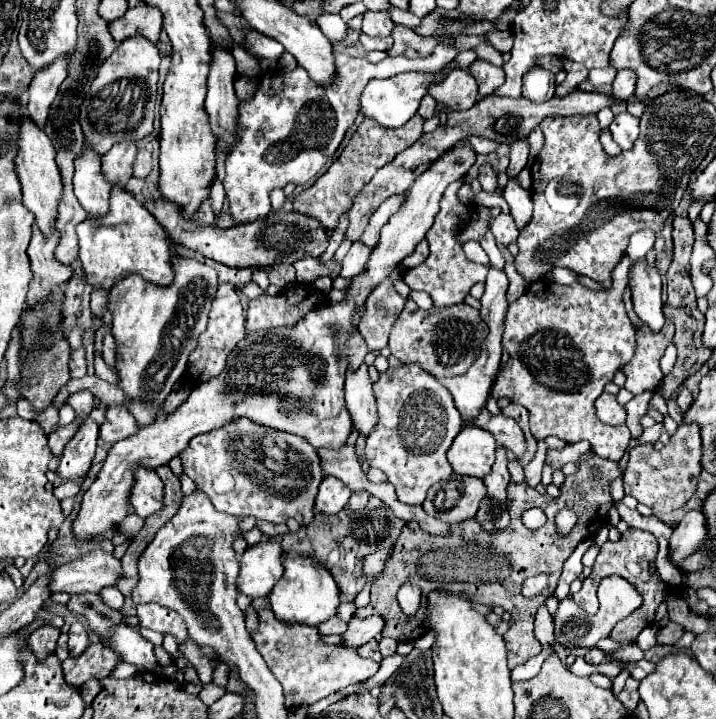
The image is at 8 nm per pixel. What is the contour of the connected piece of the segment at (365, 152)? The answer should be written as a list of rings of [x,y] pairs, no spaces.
[[[415,114],[403,128],[393,128],[393,130],[375,124],[375,120],[365,118],[359,124],[359,128],[355,130],[353,138],[345,146],[345,150],[341,152],[341,156],[331,164],[331,168],[311,188],[303,190],[293,200],[295,212],[311,216],[311,218],[317,218],[327,230],[333,230],[337,226],[341,214],[347,212],[353,206],[355,196],[363,190],[363,186],[367,182],[371,182],[375,172],[379,168],[383,168],[383,164],[391,162],[399,152],[403,152],[405,148],[409,148],[411,144],[415,144],[423,136],[423,124],[425,124],[425,118],[419,116],[419,114]]]

